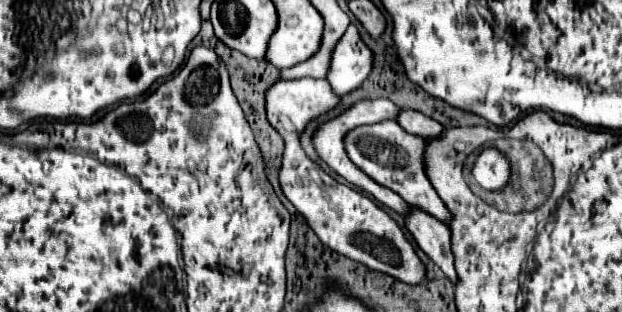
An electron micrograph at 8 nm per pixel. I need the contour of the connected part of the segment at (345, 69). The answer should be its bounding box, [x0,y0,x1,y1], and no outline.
[327,25,373,95]

